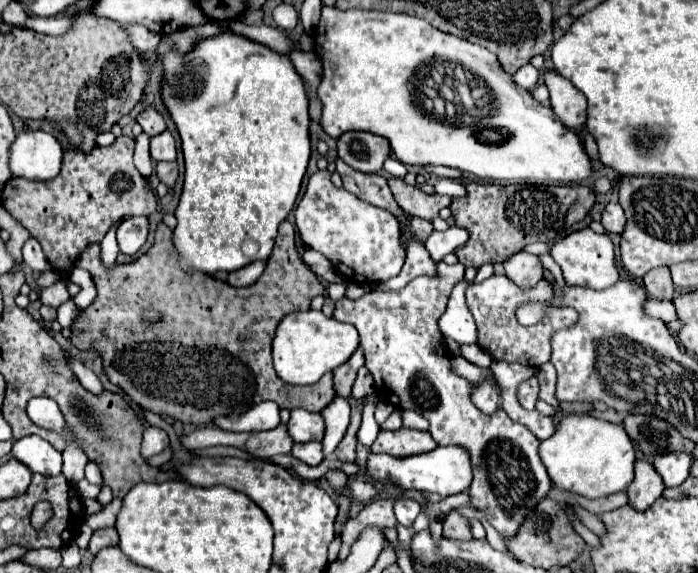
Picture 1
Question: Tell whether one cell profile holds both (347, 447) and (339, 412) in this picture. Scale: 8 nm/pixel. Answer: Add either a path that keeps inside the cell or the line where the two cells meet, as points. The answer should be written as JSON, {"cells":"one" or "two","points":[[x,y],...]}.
{"cells":"two","points":[[334,456],[338,444],[342,441],[342,438],[344,437],[344,434],[346,433],[348,426],[350,425],[352,407],[349,403],[349,398]]}

